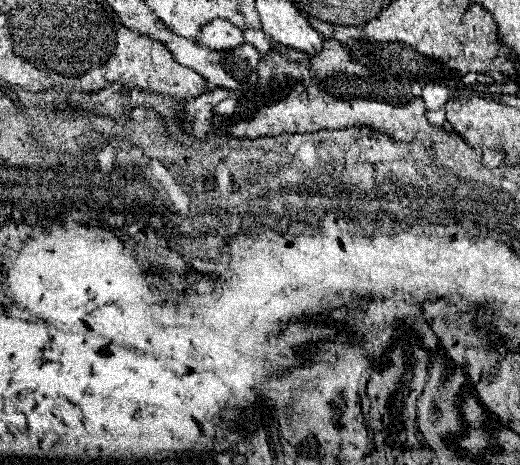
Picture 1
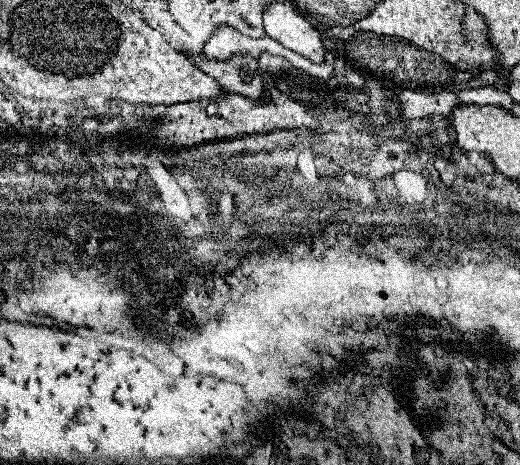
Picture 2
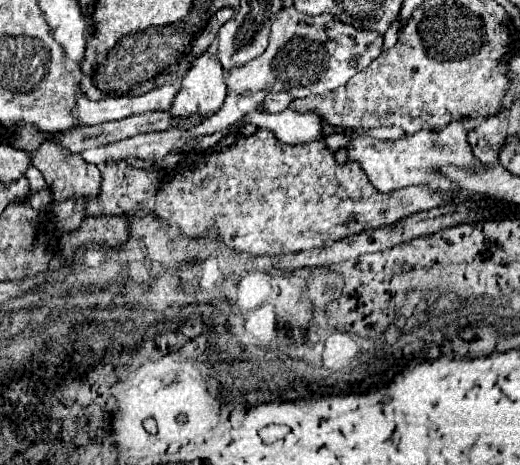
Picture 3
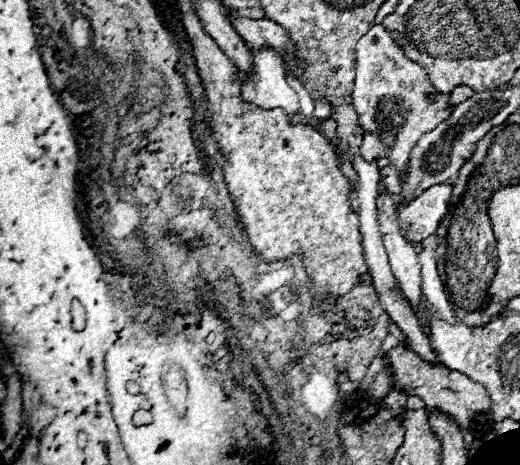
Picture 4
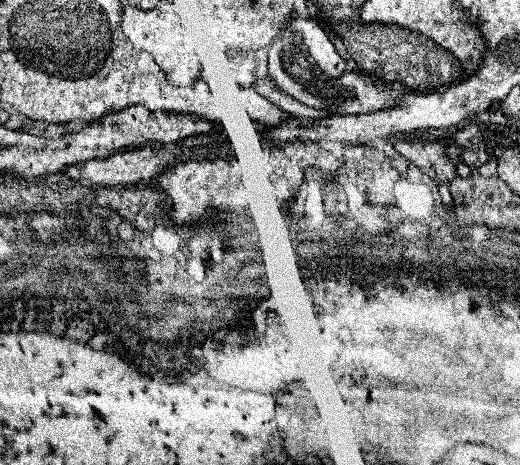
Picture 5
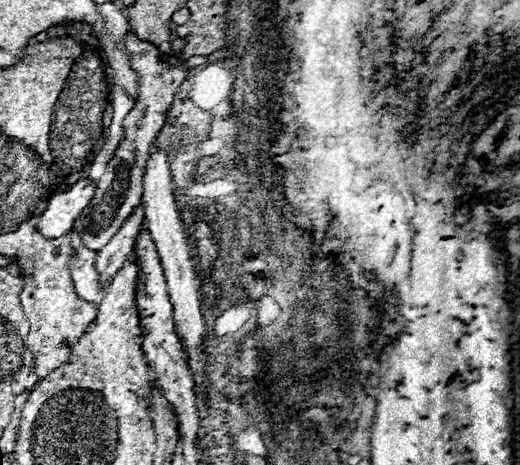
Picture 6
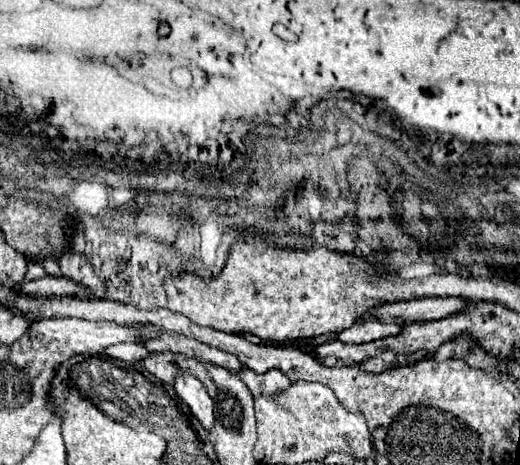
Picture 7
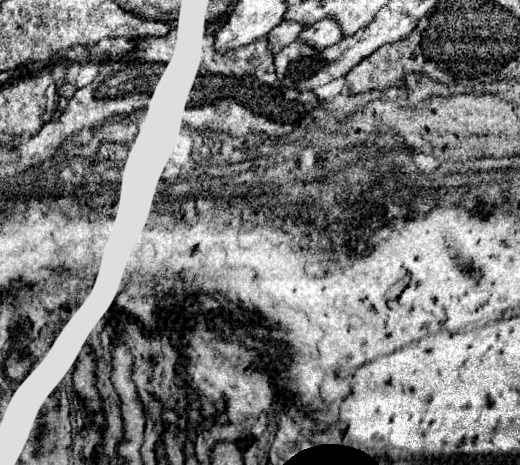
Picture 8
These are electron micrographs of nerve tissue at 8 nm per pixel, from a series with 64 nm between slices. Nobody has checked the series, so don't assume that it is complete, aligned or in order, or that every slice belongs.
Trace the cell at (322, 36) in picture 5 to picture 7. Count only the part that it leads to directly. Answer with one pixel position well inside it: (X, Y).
(189, 387)

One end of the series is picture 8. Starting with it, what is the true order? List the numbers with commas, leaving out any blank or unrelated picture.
8, 1, 2, 6, 5, 7, 4, 3

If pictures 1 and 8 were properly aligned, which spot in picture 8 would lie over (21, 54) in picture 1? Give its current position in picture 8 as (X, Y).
(512, 60)

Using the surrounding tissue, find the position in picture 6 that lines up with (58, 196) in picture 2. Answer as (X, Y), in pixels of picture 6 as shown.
(238, 437)

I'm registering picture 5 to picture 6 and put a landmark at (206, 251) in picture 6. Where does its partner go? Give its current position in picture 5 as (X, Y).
(234, 181)

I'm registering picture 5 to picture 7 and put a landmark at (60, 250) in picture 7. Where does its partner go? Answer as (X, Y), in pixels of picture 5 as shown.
(464, 198)

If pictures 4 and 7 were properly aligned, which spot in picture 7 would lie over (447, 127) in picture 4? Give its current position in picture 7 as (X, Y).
(251, 445)

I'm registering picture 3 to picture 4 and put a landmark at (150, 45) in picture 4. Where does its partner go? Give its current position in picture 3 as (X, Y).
(476, 241)

